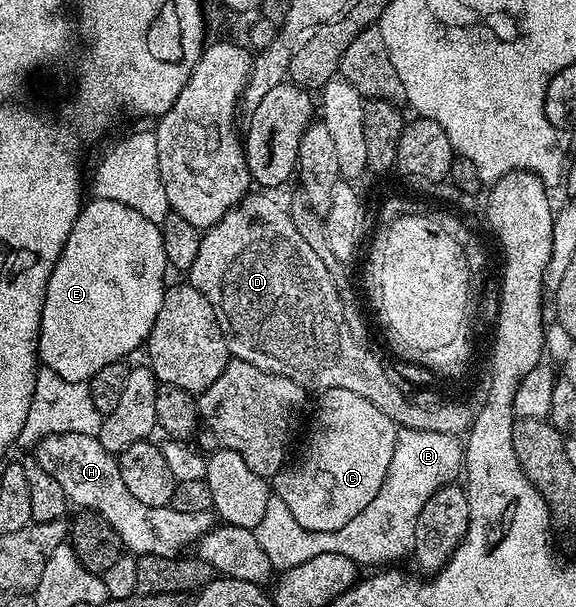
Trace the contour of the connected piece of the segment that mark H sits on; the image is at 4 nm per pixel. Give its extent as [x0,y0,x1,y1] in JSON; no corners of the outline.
[34,432,214,558]

